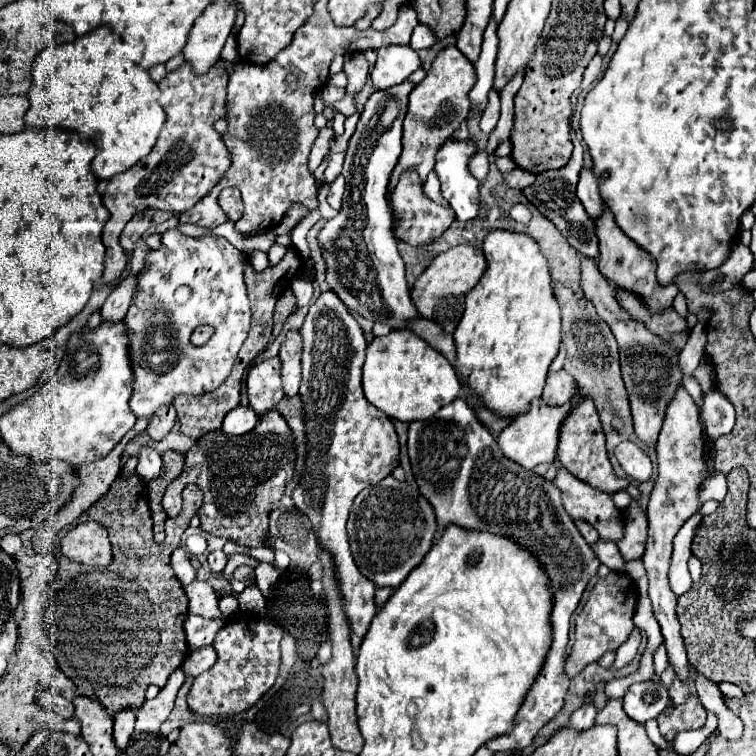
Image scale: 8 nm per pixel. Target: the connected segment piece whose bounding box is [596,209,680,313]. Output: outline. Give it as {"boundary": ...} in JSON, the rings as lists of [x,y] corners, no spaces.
{"boundary":[[[604,209],[602,217],[598,219],[596,235],[600,239],[598,269],[610,283],[614,283],[618,289],[636,293],[644,301],[644,305],[648,305],[648,309],[652,309],[654,313],[662,313],[664,309],[672,307],[674,297],[680,293],[678,287],[660,287],[656,283],[656,261],[646,251],[642,251],[636,243],[632,243],[628,237],[624,237],[624,233],[616,225],[610,209]]]}

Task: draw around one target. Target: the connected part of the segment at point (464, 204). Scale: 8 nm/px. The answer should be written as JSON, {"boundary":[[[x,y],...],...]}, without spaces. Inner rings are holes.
{"boundary":[[[448,139],[436,153],[436,173],[442,181],[442,195],[456,211],[458,221],[470,221],[478,215],[480,183],[470,175],[468,161],[476,153],[470,139]]]}

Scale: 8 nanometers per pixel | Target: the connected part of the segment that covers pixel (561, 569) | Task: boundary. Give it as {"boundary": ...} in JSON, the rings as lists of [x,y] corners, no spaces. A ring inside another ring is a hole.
{"boundary":[[[456,399],[442,407],[428,421],[410,423],[408,455],[420,493],[434,509],[438,533],[448,525],[458,525],[462,529],[510,537],[520,547],[528,549],[548,575],[552,587],[552,645],[548,657],[514,717],[514,729],[486,743],[488,749],[524,749],[564,705],[570,683],[564,669],[568,623],[588,581],[598,573],[600,561],[576,529],[572,517],[564,511],[560,489],[534,471],[508,461],[508,457],[500,453],[496,437],[480,425],[476,413],[464,399]]]}

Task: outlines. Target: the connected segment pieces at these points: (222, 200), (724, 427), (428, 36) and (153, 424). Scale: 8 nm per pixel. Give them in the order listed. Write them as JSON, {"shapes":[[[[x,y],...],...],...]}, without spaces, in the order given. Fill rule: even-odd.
{"shapes":[[[[236,187],[224,189],[218,197],[218,203],[224,209],[224,213],[228,215],[228,220],[238,221],[242,217],[242,199],[240,199],[240,191]]],[[[712,389],[704,397],[704,405],[700,409],[700,425],[710,441],[716,441],[722,435],[728,435],[734,427],[734,407],[732,403],[720,395],[716,389]]],[[[418,25],[416,29],[414,29],[414,33],[412,33],[412,39],[410,39],[410,47],[412,49],[416,49],[416,51],[420,51],[420,49],[430,49],[432,45],[434,45],[434,35],[432,33],[428,33],[430,29],[428,27],[424,27],[424,25]]],[[[164,405],[164,409],[160,409],[160,413],[156,413],[156,417],[150,417],[146,431],[154,441],[158,441],[172,429],[174,421],[176,421],[174,405]]]]}

